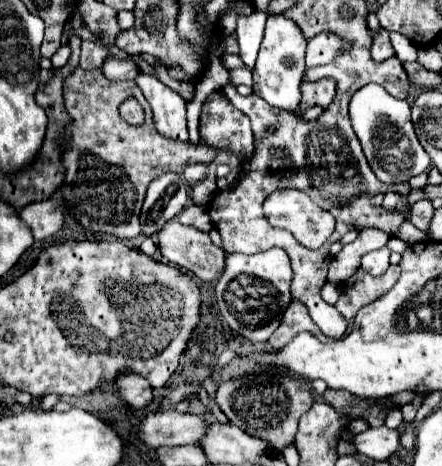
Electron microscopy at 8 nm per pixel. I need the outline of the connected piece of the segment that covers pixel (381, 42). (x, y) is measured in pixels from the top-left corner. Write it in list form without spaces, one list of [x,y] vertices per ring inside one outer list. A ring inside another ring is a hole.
[[[380,30],[378,34],[374,34],[374,42],[372,42],[372,58],[376,62],[384,62],[388,58],[394,56],[394,48],[390,44],[390,36],[388,30]]]

